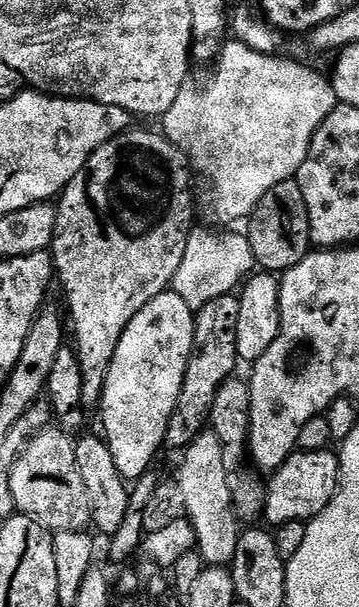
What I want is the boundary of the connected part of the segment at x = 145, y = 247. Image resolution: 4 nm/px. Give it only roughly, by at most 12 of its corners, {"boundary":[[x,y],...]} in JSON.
{"boundary":[[163,133],[102,144],[50,247],[82,407],[192,235],[194,170]]}

